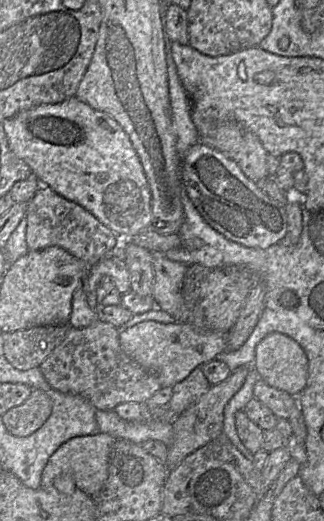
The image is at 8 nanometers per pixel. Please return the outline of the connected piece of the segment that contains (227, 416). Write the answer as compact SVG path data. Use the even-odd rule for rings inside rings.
M251 366L249 373L245 379L243 386L240 390L231 398L224 408L224 423L223 432L229 441L248 459L252 459L252 455L243 445L240 440L236 426L235 415L238 411L244 411L247 403L254 398L253 388L256 382L259 380L259 376L254 367Z

